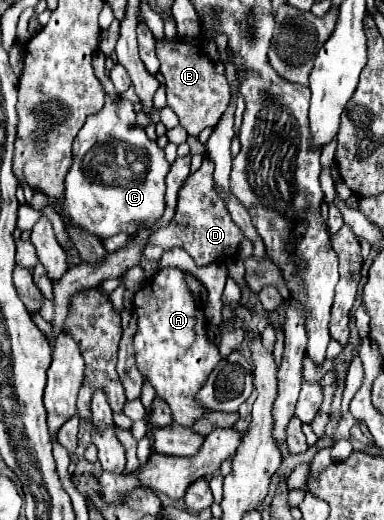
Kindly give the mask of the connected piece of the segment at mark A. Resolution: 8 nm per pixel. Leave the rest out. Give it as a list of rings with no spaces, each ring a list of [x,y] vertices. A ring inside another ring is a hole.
[[[179,268],[159,270],[135,294],[133,304],[137,314],[137,334],[133,338],[137,366],[155,386],[159,398],[169,404],[175,414],[175,422],[181,426],[193,426],[195,420],[207,414],[195,396],[207,382],[213,368],[221,362],[217,346],[207,336],[205,312],[195,302],[195,296],[187,286],[185,272]]]

